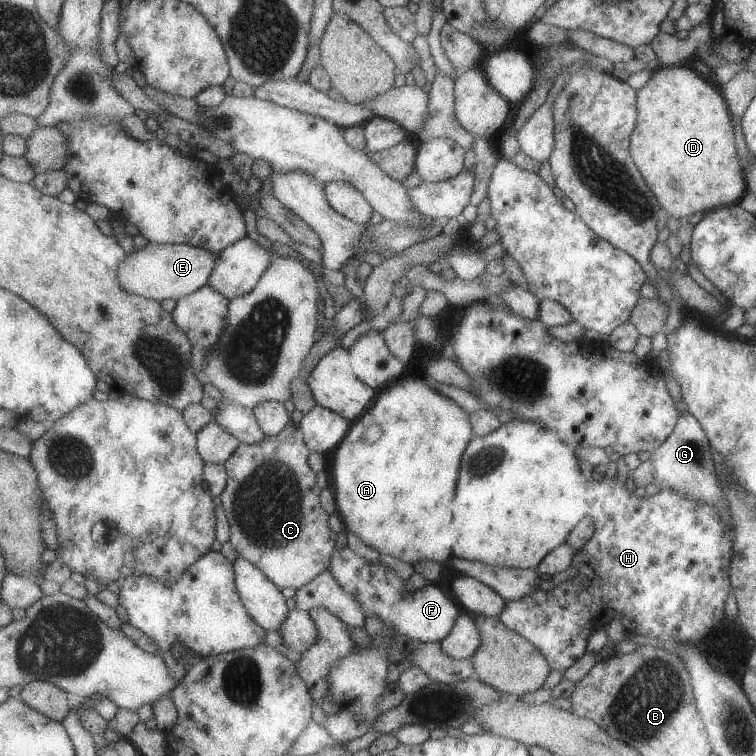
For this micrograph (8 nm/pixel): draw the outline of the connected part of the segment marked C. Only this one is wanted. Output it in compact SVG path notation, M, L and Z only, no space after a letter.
M291 421L279 434L265 434L259 444L241 443L226 462L229 480L221 499L230 526L229 540L241 557L261 568L267 578L283 590L301 589L329 570L333 552L337 549L337 533L329 528L331 514L321 502L323 488L319 486L317 472L309 464L311 453L305 434L299 425Z

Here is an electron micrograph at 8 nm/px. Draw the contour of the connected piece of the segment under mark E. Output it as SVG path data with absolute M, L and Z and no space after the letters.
M149 242L145 247L135 249L133 253L125 258L124 262L121 262L117 276L121 286L131 294L153 299L157 302L163 302L167 298L178 301L185 295L193 294L208 284L215 266L217 266L217 255L200 246L185 243L155 244L155 242Z

